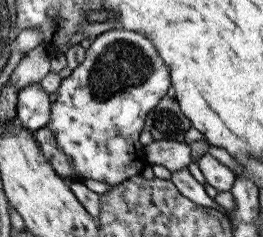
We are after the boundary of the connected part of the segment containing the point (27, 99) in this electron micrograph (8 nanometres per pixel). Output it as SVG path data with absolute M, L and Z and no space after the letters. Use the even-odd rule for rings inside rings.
M40 82L22 87L17 97L16 117L21 127L32 132L46 128L52 103Z

